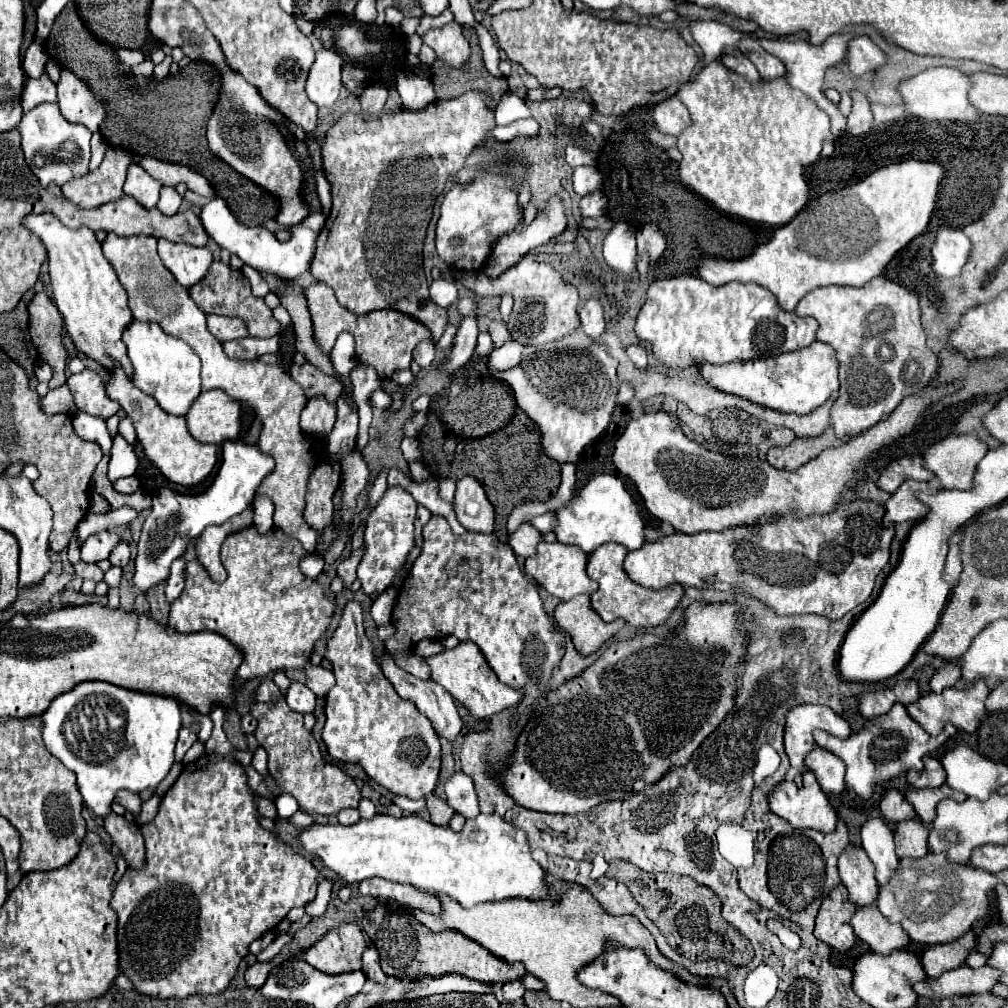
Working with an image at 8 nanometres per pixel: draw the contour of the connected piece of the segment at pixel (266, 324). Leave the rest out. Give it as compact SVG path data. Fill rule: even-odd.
M214 260L214 264L208 270L208 274L198 284L194 284L188 292L190 292L192 300L206 314L224 314L224 316L238 316L238 318L242 318L246 322L246 326L248 326L250 336L272 338L272 336L276 336L276 334L282 332L280 322L272 316L272 310L266 306L264 298L256 298L252 294L248 278L240 270L232 270L222 260Z

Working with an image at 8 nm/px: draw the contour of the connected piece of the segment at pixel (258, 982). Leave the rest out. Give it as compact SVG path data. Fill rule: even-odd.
M278 954L278 956L274 956L272 960L268 960L268 962L256 962L256 964L252 964L248 970L246 970L246 986L250 986L250 988L260 988L264 982L266 982L266 976L270 974L270 970L276 966L276 964L280 964L284 960L284 956L282 954Z

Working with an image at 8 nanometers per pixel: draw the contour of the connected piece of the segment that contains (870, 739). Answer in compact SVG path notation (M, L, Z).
M896 702L888 714L870 718L860 732L854 732L846 740L838 736L830 736L826 730L816 730L814 740L818 746L830 748L830 752L842 758L842 762L846 764L846 784L860 798L870 798L874 792L874 786L890 782L898 774L906 774L908 768L922 770L924 768L922 758L942 748L944 742L952 738L954 734L956 734L956 728L952 724L946 724L938 736L930 736L918 722L914 722L908 716L906 708L900 702Z

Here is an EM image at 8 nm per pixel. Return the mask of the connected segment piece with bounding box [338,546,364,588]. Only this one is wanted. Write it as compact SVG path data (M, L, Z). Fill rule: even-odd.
M360 546L358 550L352 550L346 558L338 562L338 576L344 580L344 588L348 588L356 580L356 568L362 560L362 554L364 554L364 546Z

